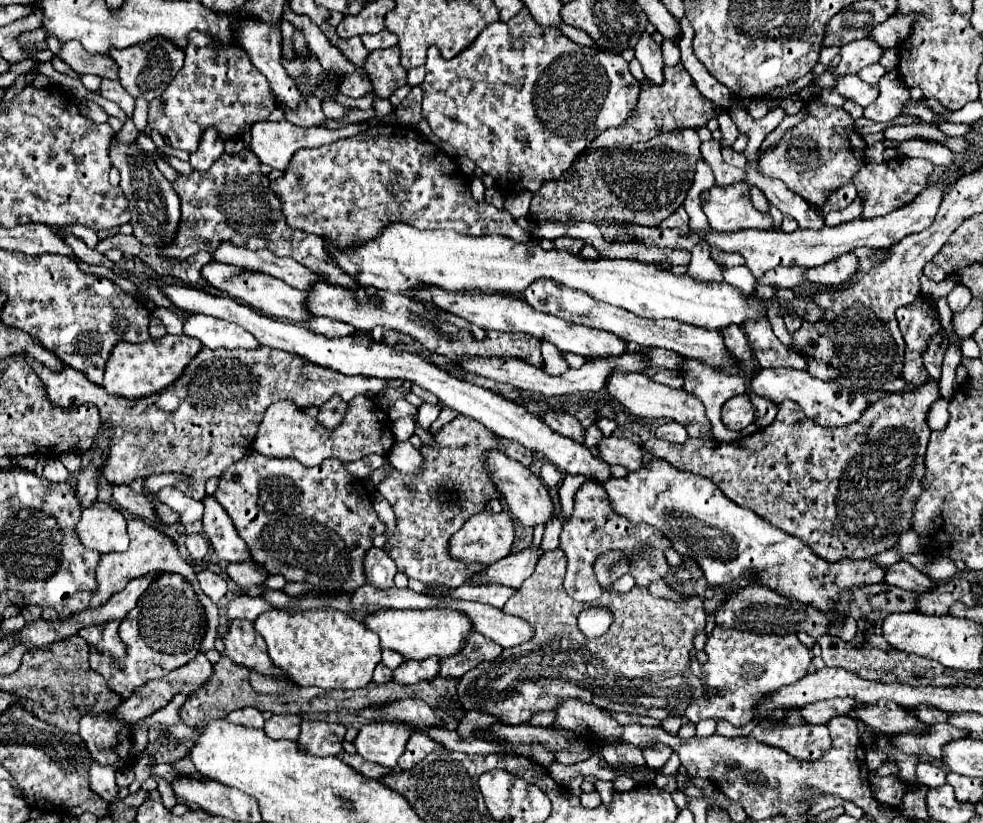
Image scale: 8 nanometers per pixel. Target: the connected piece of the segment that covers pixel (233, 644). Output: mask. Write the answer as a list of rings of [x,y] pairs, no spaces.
[[[234,619],[232,625],[228,627],[226,635],[224,635],[224,643],[226,643],[226,651],[224,655],[228,655],[234,663],[250,667],[262,675],[274,675],[274,677],[286,677],[278,667],[274,667],[274,663],[270,661],[268,653],[266,653],[266,643],[262,641],[262,637],[254,631],[252,621],[242,621],[242,619]]]

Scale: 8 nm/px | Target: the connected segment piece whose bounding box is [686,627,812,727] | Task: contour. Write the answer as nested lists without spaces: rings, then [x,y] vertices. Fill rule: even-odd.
[[[714,627],[706,641],[708,663],[702,667],[706,673],[704,685],[720,689],[718,697],[710,697],[708,701],[692,701],[686,709],[688,721],[702,721],[708,717],[720,717],[732,723],[734,727],[744,727],[754,719],[754,705],[760,695],[772,693],[782,685],[790,685],[802,679],[812,661],[812,653],[804,647],[794,633],[790,635],[754,635],[748,631],[722,629]]]

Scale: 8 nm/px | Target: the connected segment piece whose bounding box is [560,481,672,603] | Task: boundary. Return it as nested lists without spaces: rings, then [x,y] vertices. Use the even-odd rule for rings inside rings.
[[[586,481],[576,497],[574,497],[574,513],[568,523],[562,527],[560,535],[560,549],[568,557],[568,573],[564,579],[566,593],[584,603],[594,603],[604,593],[602,585],[596,579],[594,563],[600,555],[608,551],[620,551],[630,557],[630,575],[638,581],[638,587],[648,587],[652,581],[662,579],[670,573],[670,565],[664,553],[670,549],[670,541],[662,535],[662,531],[654,529],[652,525],[634,525],[634,521],[626,521],[620,513],[614,513],[606,491],[596,481]]]

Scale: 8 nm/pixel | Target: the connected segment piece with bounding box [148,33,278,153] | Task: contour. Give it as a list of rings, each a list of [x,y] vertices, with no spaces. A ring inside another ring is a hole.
[[[190,33],[190,45],[186,45],[184,53],[186,59],[184,59],[184,67],[178,71],[178,77],[174,77],[174,81],[164,89],[160,99],[152,103],[148,109],[148,125],[152,129],[158,129],[160,135],[166,137],[172,147],[194,153],[198,149],[202,133],[208,127],[218,129],[224,141],[242,137],[246,129],[250,129],[256,121],[266,121],[268,115],[278,107],[266,77],[262,77],[262,73],[254,69],[254,65],[248,59],[248,53],[242,47],[226,45],[226,49],[218,49],[218,45],[214,45],[214,41],[206,37],[206,33]]]

